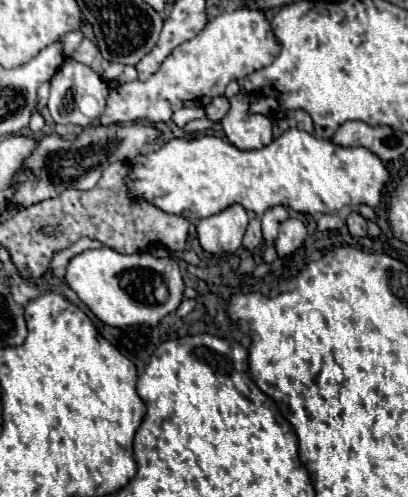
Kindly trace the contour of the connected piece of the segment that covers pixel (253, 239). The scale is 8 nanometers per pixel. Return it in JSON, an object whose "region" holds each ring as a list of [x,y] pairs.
{"region":[[[249,215],[249,227],[247,227],[247,233],[243,237],[243,247],[253,251],[257,247],[261,247],[263,243],[263,235],[261,235],[261,219],[257,215]]]}

